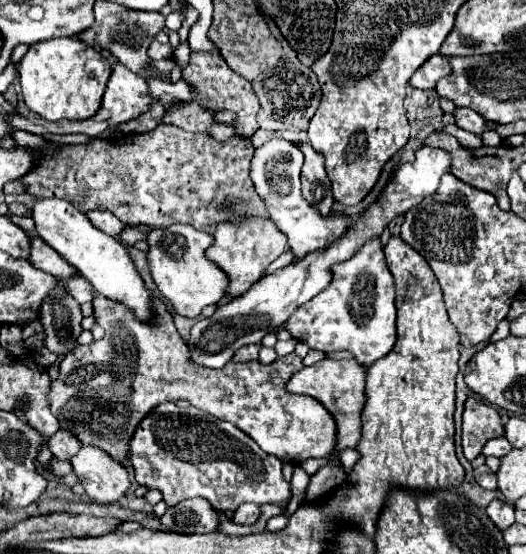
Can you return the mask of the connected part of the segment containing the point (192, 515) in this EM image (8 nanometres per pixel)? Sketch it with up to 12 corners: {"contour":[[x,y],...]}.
{"contour":[[207,499],[169,507],[161,523],[175,533],[211,533],[217,511]]}

